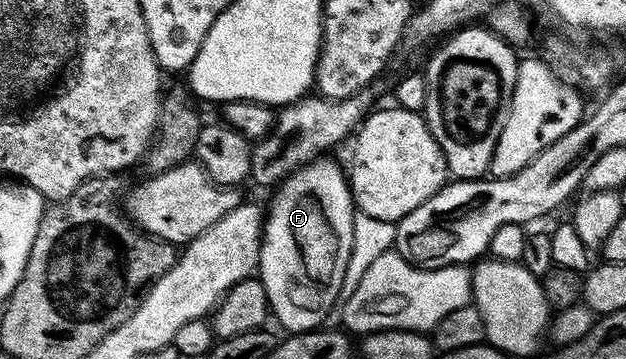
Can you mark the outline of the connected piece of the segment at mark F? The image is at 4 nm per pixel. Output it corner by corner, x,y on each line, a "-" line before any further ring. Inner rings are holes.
317,156
313,158
311,161
305,163
304,166
299,166
288,178
285,178
283,182
280,183
279,186
275,187
274,194
276,194
276,199
272,202
272,211
269,209
267,211
265,220
264,220
264,232
260,236
260,264
258,267
258,277
260,283
264,285
266,288
266,296
268,297
268,308
273,319
277,318
278,321
281,322
282,325
285,326
285,331
291,332
293,334
302,334
305,330
315,330
317,328
323,327
325,325
324,317
327,316
328,313
331,312
332,308
337,305
336,298
339,295
339,290
343,287
343,278
347,276
347,265
350,264
350,256
351,256
351,246
354,244
354,218
356,214
356,210
354,209
354,203
352,201
352,188
349,182
349,179
346,177
346,170
339,166
338,163
335,162
334,159
328,158
330,156

